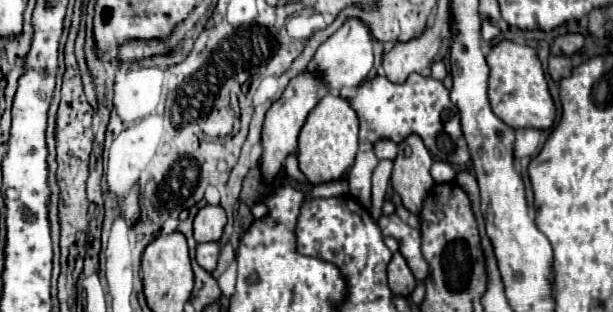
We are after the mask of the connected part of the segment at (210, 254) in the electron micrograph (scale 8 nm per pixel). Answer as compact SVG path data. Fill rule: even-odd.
M216 241L198 243L198 247L196 247L196 261L198 261L198 265L204 267L206 271L214 271L214 269L216 269L218 255L220 255L220 247L218 247Z

